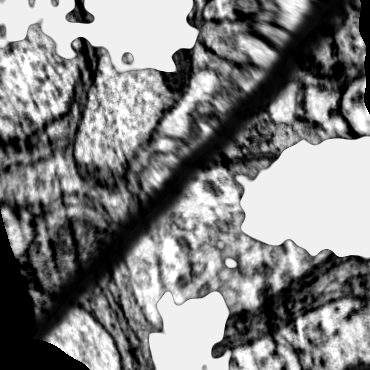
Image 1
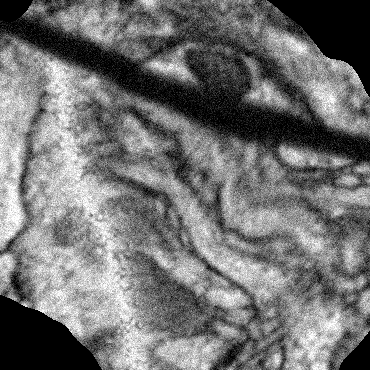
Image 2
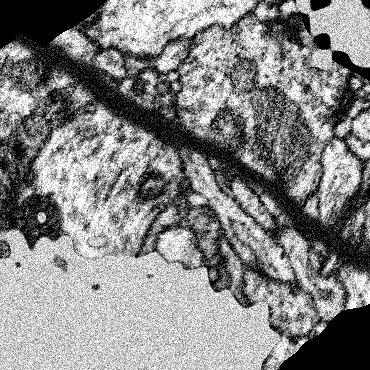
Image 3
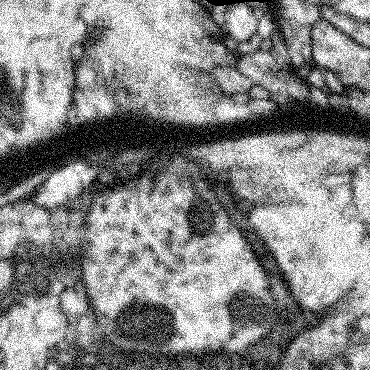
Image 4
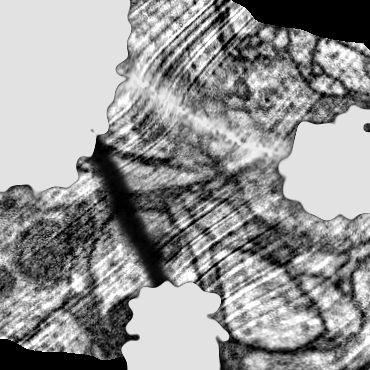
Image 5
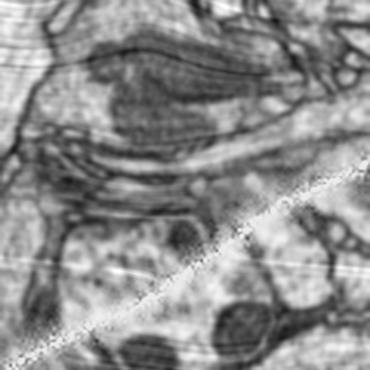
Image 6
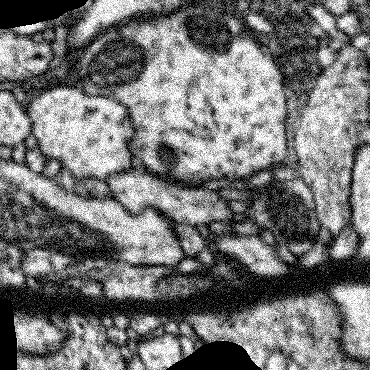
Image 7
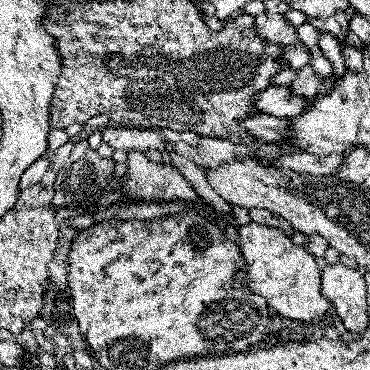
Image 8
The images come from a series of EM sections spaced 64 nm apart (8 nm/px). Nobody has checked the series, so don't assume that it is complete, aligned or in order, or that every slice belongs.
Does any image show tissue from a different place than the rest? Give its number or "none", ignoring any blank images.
1

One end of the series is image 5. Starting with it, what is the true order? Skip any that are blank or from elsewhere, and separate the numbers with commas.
5, 4, 3, 2, 6, 8, 7

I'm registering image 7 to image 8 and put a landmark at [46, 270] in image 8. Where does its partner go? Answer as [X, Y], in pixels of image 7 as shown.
[305, 112]

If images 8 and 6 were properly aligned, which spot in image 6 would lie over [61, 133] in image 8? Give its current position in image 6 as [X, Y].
[33, 132]

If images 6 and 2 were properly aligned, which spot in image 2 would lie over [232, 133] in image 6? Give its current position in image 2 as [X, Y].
[206, 263]

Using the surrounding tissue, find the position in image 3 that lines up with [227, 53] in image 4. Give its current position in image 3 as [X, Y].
[333, 132]

